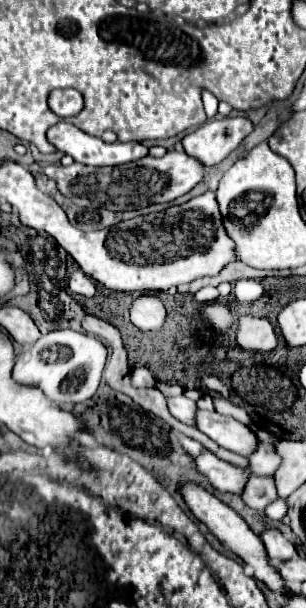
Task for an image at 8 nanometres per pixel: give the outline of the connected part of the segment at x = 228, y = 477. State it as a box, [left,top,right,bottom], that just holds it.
[195,450,251,496]

